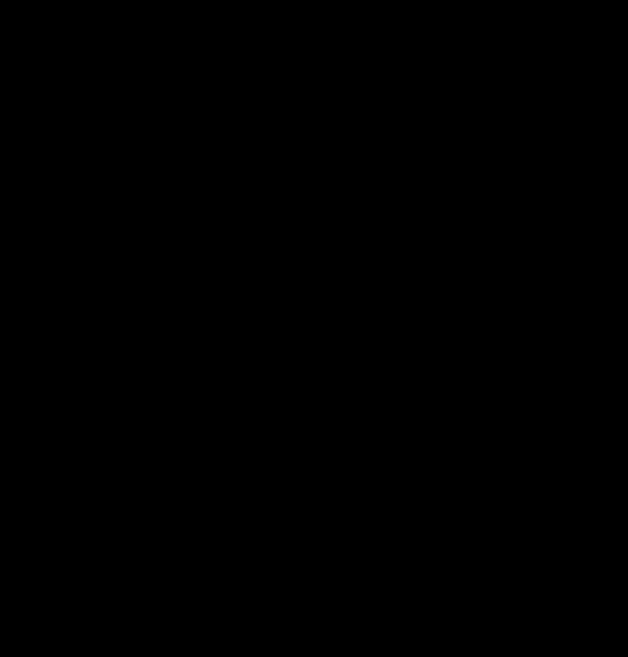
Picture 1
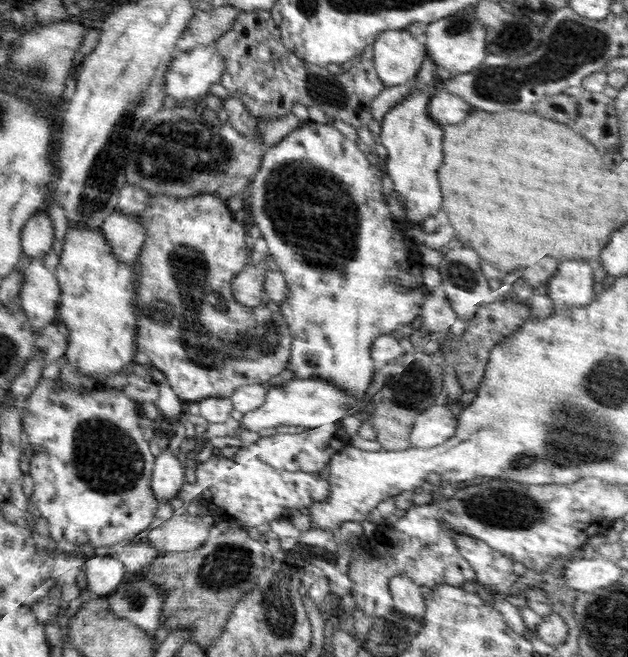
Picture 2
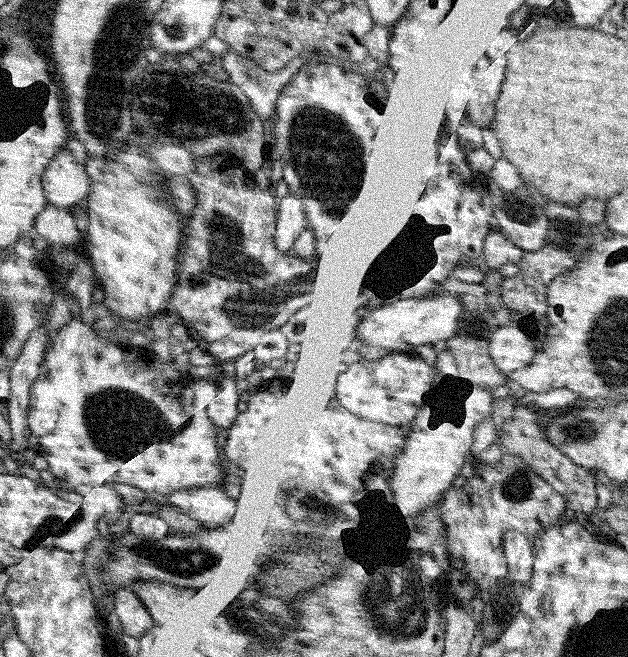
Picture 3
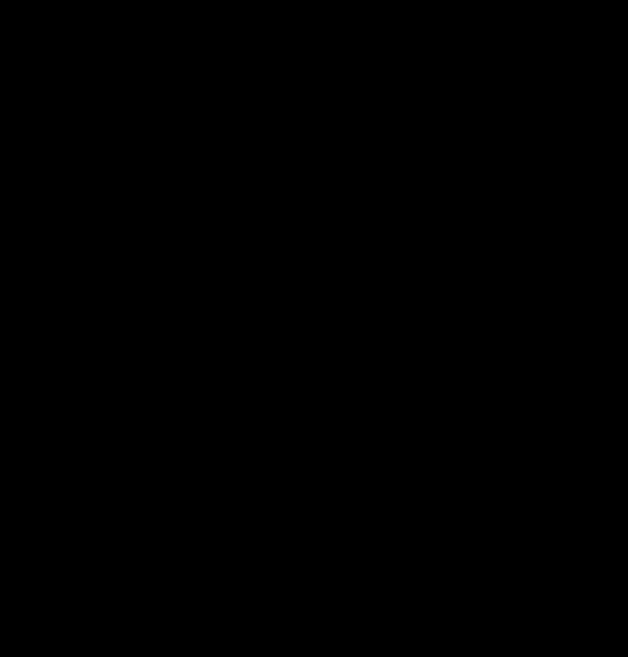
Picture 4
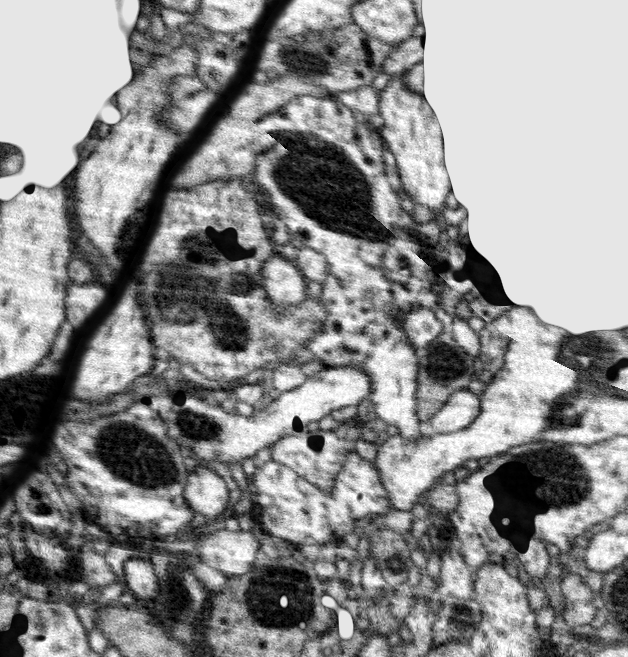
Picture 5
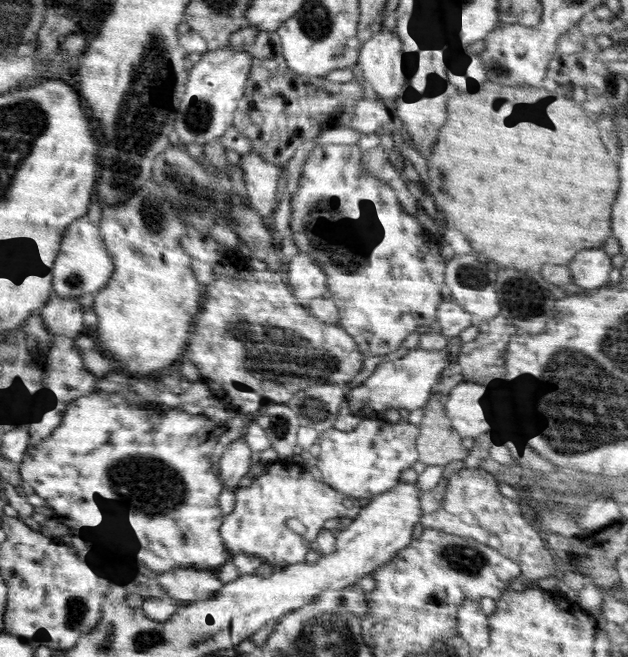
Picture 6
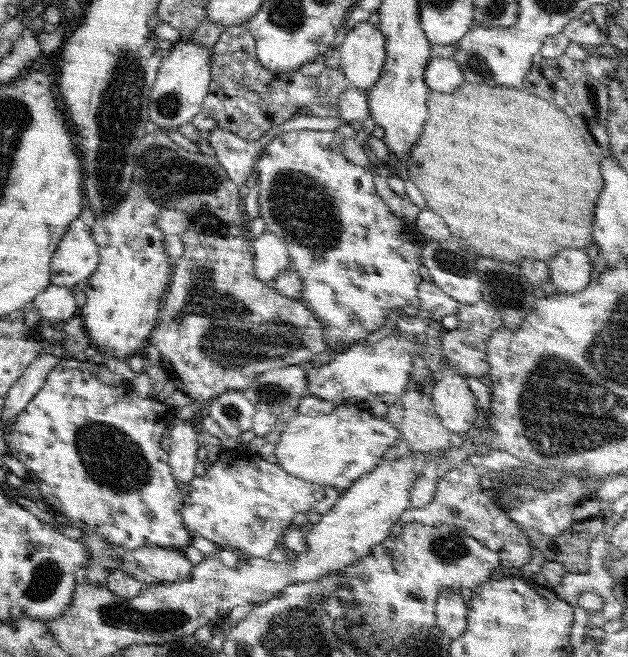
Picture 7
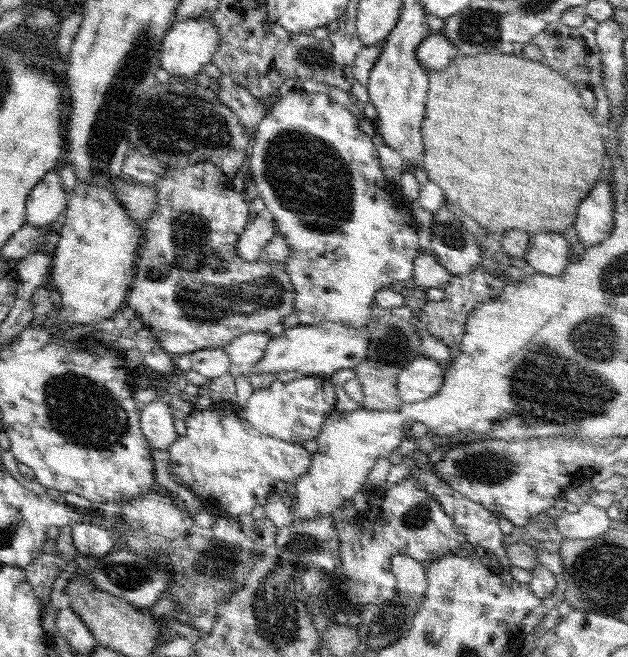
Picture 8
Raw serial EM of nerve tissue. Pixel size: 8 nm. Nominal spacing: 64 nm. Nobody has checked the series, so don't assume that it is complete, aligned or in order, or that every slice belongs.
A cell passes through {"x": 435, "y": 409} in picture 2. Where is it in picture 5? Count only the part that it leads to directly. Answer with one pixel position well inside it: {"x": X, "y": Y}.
{"x": 463, "y": 408}

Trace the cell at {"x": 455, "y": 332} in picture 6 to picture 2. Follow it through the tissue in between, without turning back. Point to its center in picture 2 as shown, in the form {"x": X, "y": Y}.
{"x": 436, "y": 312}

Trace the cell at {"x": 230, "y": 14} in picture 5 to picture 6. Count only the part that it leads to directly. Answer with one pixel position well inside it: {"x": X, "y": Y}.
{"x": 275, "y": 1}

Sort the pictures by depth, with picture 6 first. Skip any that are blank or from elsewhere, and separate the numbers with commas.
6, 7, 3, 8, 2, 5

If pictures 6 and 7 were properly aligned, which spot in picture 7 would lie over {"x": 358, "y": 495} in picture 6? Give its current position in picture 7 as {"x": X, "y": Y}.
{"x": 332, "y": 485}

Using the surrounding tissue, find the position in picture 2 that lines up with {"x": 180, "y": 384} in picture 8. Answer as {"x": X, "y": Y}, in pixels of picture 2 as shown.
{"x": 192, "y": 429}

